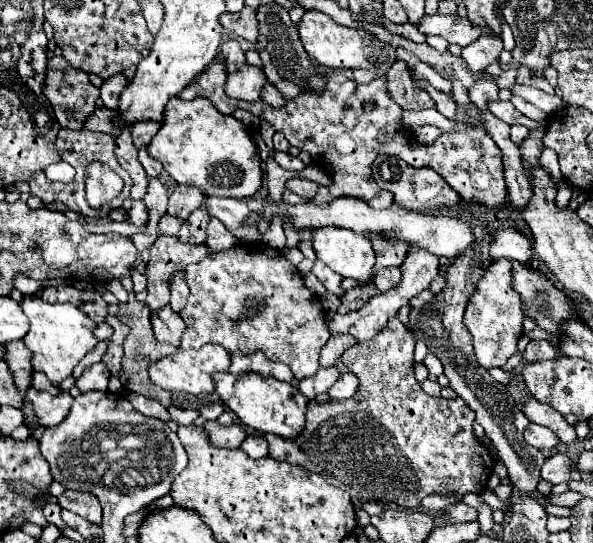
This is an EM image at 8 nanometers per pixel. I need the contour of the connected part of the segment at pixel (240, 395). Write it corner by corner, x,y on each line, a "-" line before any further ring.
215,373
215,391
221,401
239,417
239,421
259,433
273,433
283,439
295,439
301,435
305,427
305,411
309,399
301,395
297,387
291,383
283,383
271,377
261,375
231,375
231,373

